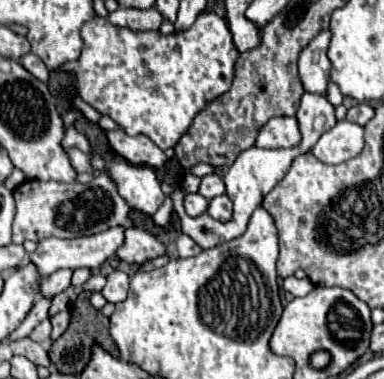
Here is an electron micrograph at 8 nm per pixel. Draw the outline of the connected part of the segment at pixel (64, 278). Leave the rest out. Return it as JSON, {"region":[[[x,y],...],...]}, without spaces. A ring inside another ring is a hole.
{"region":[[[64,268],[64,270],[58,270],[58,272],[54,272],[52,276],[44,278],[44,280],[40,282],[40,292],[42,292],[44,296],[50,296],[50,298],[54,298],[56,294],[64,292],[66,288],[70,288],[72,272],[74,272],[74,270]]]}

